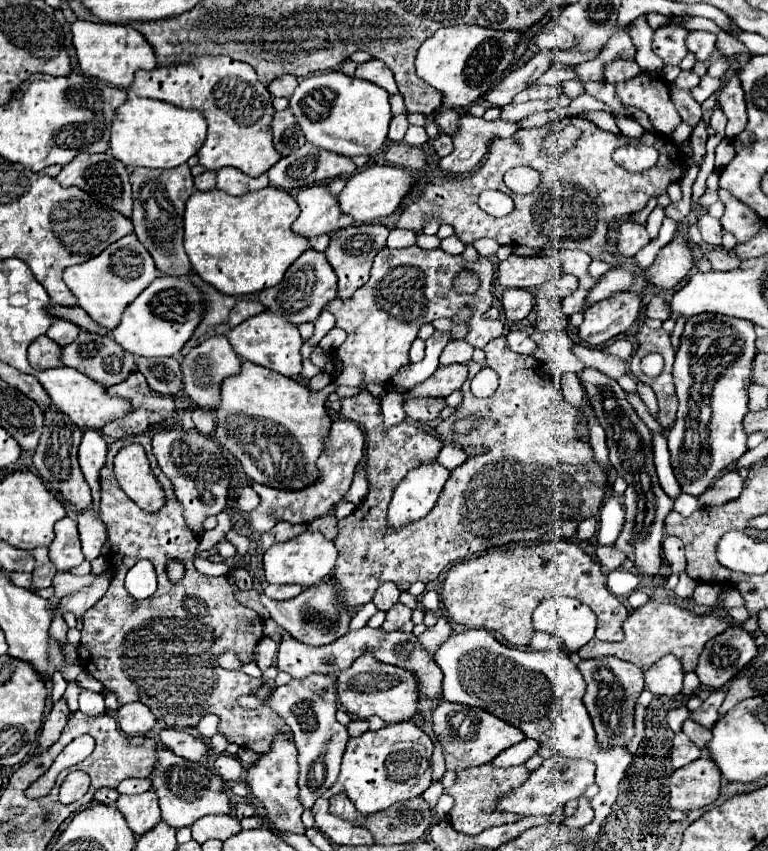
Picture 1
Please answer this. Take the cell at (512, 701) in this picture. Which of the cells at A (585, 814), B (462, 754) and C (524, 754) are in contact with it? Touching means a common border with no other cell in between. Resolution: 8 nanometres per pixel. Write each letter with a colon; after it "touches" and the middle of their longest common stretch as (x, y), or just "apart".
A: touches (592, 808)
B: touches (488, 713)
C: touches (534, 739)

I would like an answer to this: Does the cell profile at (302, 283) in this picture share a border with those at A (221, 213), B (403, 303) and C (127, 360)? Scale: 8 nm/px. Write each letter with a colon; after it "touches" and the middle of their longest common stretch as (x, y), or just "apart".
A: touches (284, 272)
B: touches (330, 302)
C: apart

